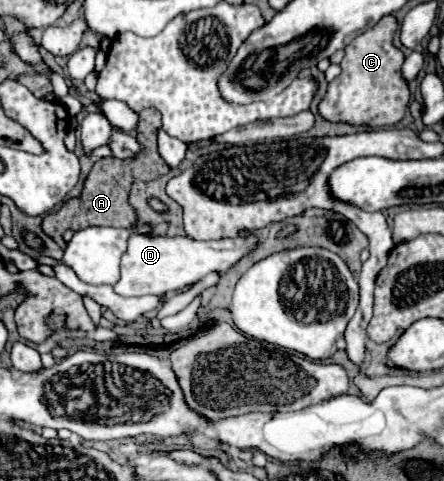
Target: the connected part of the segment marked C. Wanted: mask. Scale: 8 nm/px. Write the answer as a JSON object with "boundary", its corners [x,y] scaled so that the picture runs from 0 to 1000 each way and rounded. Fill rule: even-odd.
{"boundary":[[[860,35],[842,56],[806,73],[779,102],[766,131],[770,152],[739,177],[734,198],[716,214],[716,235],[748,256],[784,256],[797,264],[883,264],[905,252],[919,227],[919,177],[901,160],[910,114],[883,94],[892,40]]]}

